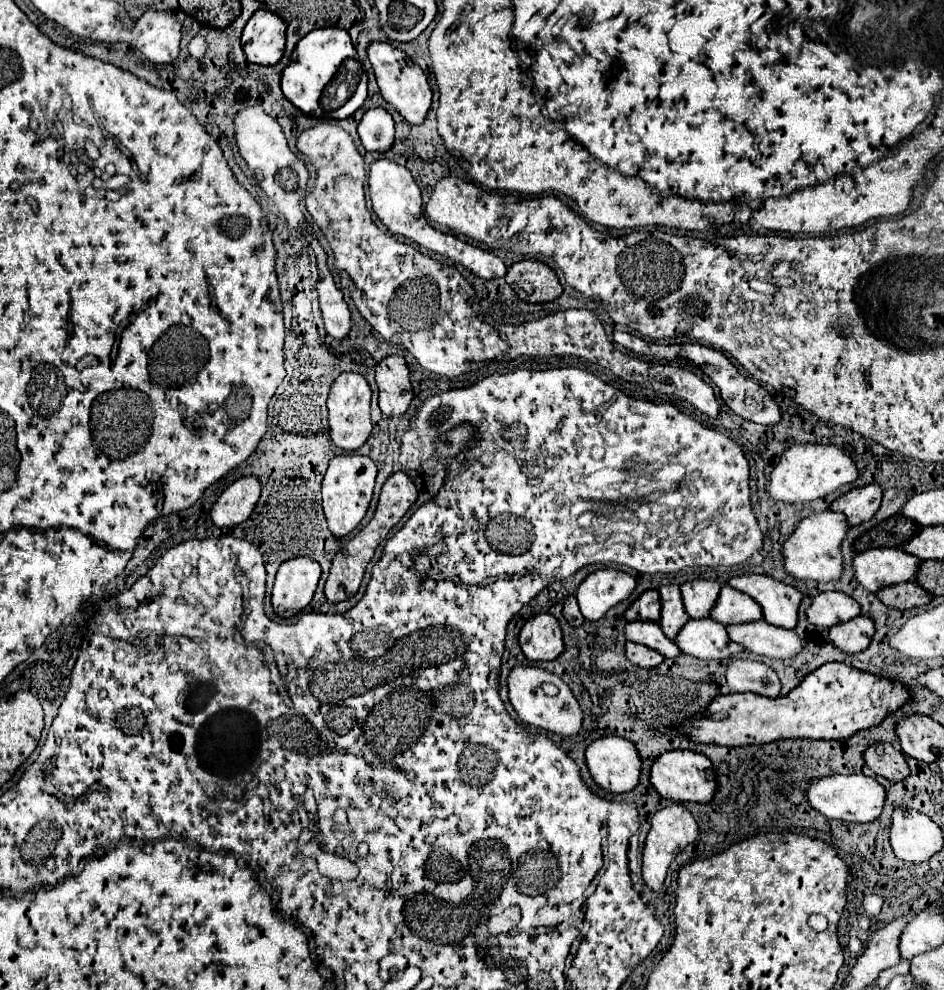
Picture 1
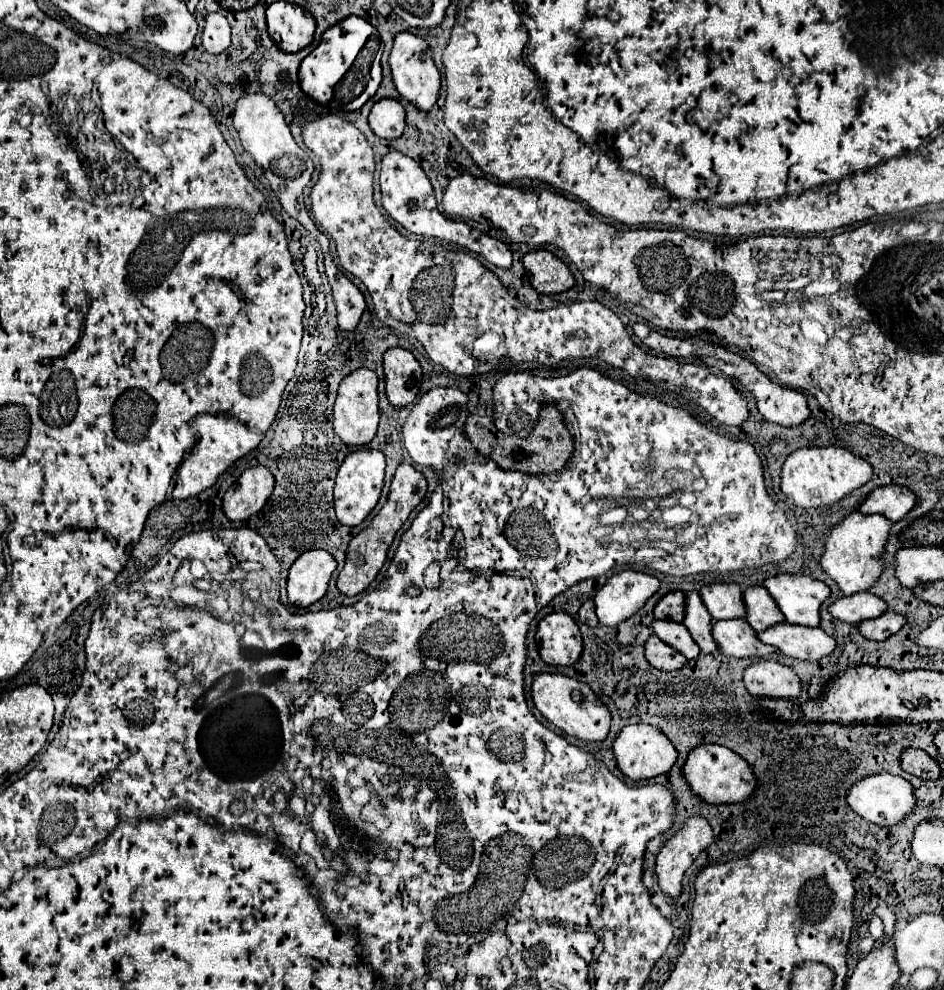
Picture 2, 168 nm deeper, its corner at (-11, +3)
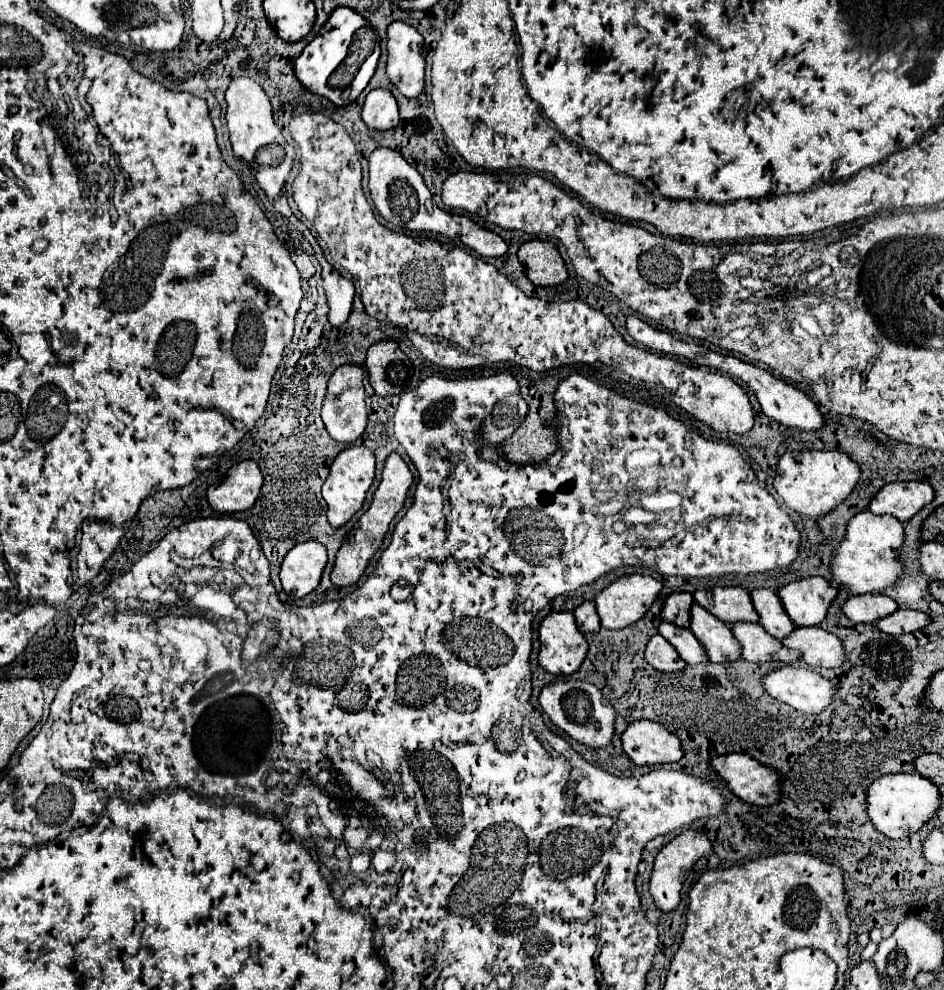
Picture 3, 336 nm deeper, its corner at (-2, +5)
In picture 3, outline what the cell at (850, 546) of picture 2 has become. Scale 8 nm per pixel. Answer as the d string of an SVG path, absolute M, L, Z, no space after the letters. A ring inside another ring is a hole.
M871 511L857 513L847 525L847 537L839 545L833 557L833 575L839 585L847 585L853 595L863 593L881 593L885 587L891 587L899 581L903 573L901 547L905 541L905 529L899 519L893 515L875 515Z

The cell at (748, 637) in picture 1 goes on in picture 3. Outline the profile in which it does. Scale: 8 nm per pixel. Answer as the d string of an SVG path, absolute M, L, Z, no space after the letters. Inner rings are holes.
M799 627L789 637L783 639L783 645L803 653L803 661L811 667L841 667L845 659L843 643L833 633L821 627Z

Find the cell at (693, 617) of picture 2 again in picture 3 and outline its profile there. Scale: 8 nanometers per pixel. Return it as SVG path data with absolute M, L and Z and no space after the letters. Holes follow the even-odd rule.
M697 603L691 609L691 627L689 627L699 643L707 649L709 661L713 663L725 663L725 661L737 661L741 659L741 647L739 641L733 637L729 625L719 621L715 615L699 607Z

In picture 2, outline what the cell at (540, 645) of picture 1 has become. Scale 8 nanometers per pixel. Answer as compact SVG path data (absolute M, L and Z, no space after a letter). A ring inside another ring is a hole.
M548 613L536 631L542 661L550 665L572 665L582 653L582 637L574 619L566 613Z

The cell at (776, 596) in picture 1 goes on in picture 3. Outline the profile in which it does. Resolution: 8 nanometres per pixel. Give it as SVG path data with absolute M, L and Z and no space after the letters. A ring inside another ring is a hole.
M825 577L799 579L779 589L785 611L791 615L797 627L819 625L825 619L827 609L837 593L837 587L829 585Z

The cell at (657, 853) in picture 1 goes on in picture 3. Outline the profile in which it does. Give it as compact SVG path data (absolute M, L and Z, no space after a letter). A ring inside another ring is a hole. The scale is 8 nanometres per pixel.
M693 829L683 831L681 835L677 835L671 843L667 843L667 845L659 851L659 855L657 855L657 859L655 859L655 865L653 865L651 881L649 881L649 891L651 891L653 901L655 901L655 907L657 907L659 911L669 913L669 911L673 911L673 909L679 905L679 901L681 901L681 889L683 889L683 881L685 881L685 873L687 873L689 869L693 869L693 865L695 865L701 857L711 855L711 853L713 853L713 849L711 849L709 839L707 839L703 833L693 831Z

